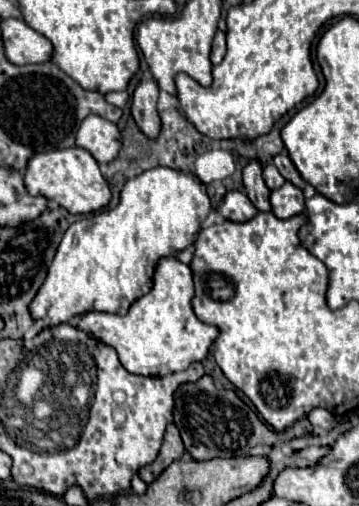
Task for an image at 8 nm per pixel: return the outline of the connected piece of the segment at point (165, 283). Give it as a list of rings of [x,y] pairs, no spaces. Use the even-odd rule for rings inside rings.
[[[162,258],[154,272],[154,288],[138,298],[126,316],[88,312],[80,316],[78,328],[94,334],[104,344],[116,348],[122,366],[140,376],[166,376],[186,370],[192,362],[202,362],[214,346],[220,330],[196,318],[190,302],[194,298],[194,280],[190,266],[178,258]]]

